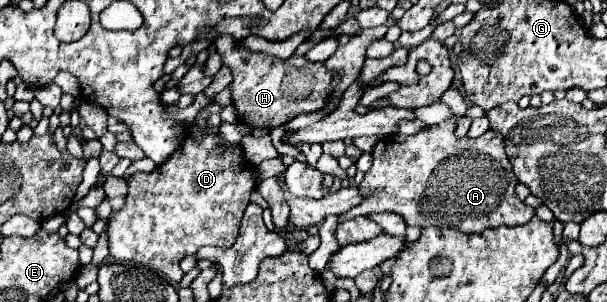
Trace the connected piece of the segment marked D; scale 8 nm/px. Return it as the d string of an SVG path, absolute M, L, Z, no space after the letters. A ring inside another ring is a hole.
M211 130L201 144L187 138L175 154L153 172L127 176L127 196L121 210L111 212L107 224L109 256L121 264L143 264L171 282L181 282L179 262L201 246L233 246L243 210L255 182L239 182L239 174L251 166L239 150L219 154L215 150L223 140Z

